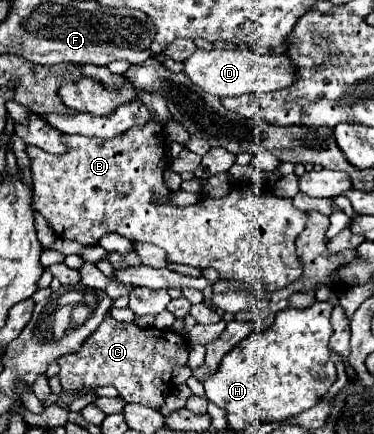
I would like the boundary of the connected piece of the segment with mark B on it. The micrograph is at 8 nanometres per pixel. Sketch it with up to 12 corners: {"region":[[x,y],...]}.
{"region":[[158,121],[26,145],[34,209],[58,237],[118,233],[244,291],[302,275],[310,215],[240,183],[168,203]]}

